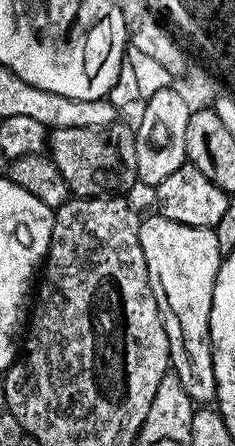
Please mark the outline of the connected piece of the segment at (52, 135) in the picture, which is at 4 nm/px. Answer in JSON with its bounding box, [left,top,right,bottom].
[47,121,137,197]

